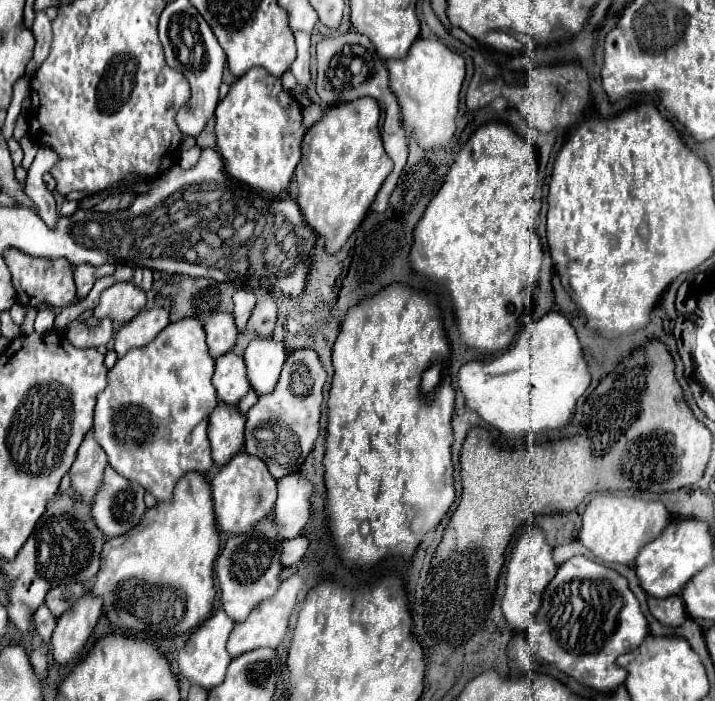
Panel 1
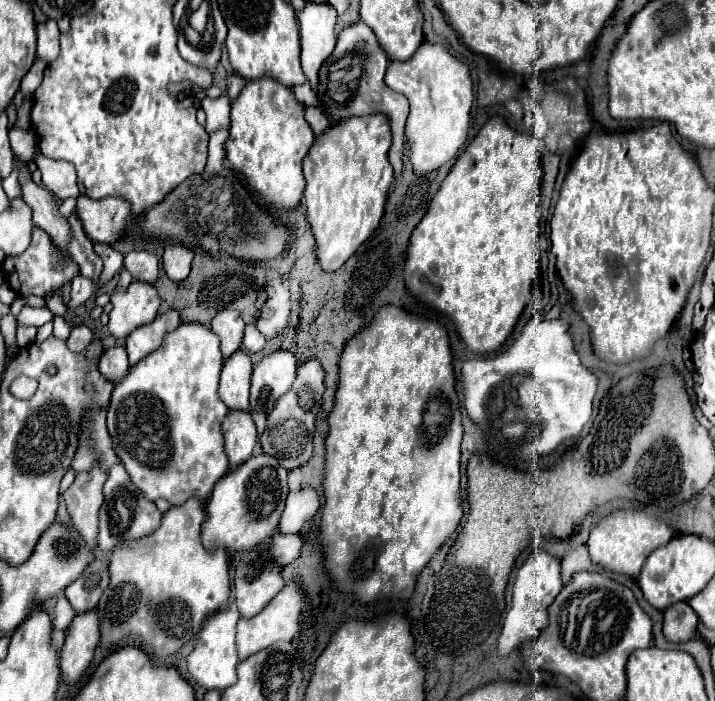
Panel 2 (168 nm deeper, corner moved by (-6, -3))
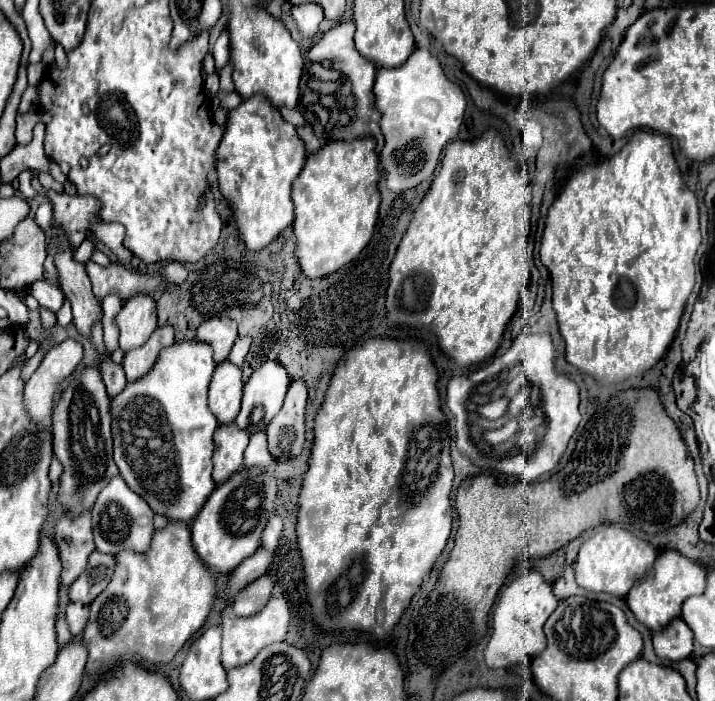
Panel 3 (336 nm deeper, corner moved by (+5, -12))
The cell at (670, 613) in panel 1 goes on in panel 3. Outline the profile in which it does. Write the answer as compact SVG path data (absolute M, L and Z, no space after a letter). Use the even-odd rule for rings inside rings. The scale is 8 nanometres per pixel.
M675 618L661 632L653 634L653 646L663 660L689 658L693 652L693 632L681 618Z

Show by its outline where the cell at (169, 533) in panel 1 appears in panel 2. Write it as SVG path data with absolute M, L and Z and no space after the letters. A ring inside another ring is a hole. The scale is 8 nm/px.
M190 497L182 507L172 507L168 513L164 513L162 517L162 525L148 537L144 539L136 539L136 541L124 541L124 543L118 543L116 549L112 551L112 557L110 557L110 585L108 589L104 591L100 603L98 603L98 615L100 615L100 647L114 647L122 637L126 635L136 635L140 637L144 643L152 645L152 651L158 659L166 659L170 655L174 655L186 641L194 639L198 633L200 633L200 627L202 623L214 615L222 605L226 605L228 597L230 597L230 573L228 573L228 557L226 557L226 551L206 551L202 541L200 541L200 527L204 523L206 515L204 515L204 503L198 501L196 497Z

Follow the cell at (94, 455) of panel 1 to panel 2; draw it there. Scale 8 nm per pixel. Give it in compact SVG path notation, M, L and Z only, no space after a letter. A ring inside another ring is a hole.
M92 467L86 473L78 473L70 489L64 493L70 521L90 549L96 547L98 511L102 505L102 485L106 477L108 473L104 469Z

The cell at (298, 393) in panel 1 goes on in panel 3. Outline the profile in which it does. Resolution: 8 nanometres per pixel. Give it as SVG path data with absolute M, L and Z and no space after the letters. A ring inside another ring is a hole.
M293 380L285 396L283 408L267 424L267 446L275 460L291 460L305 446L305 406L307 388L303 380Z

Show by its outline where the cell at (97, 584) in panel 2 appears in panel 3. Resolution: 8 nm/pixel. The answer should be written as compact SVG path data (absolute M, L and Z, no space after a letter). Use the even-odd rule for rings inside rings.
M93 552L89 556L89 564L85 572L69 586L69 600L81 602L89 606L97 594L101 594L115 570L115 556L103 556L101 552Z

